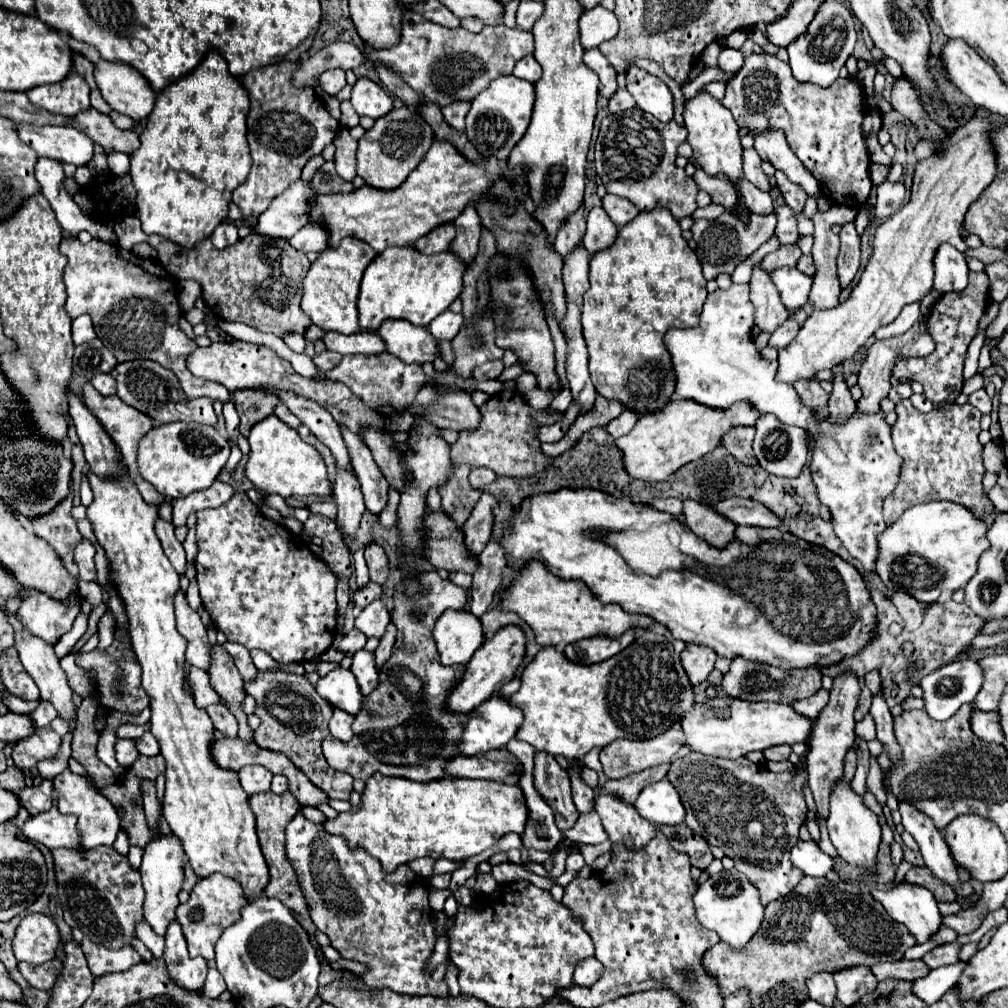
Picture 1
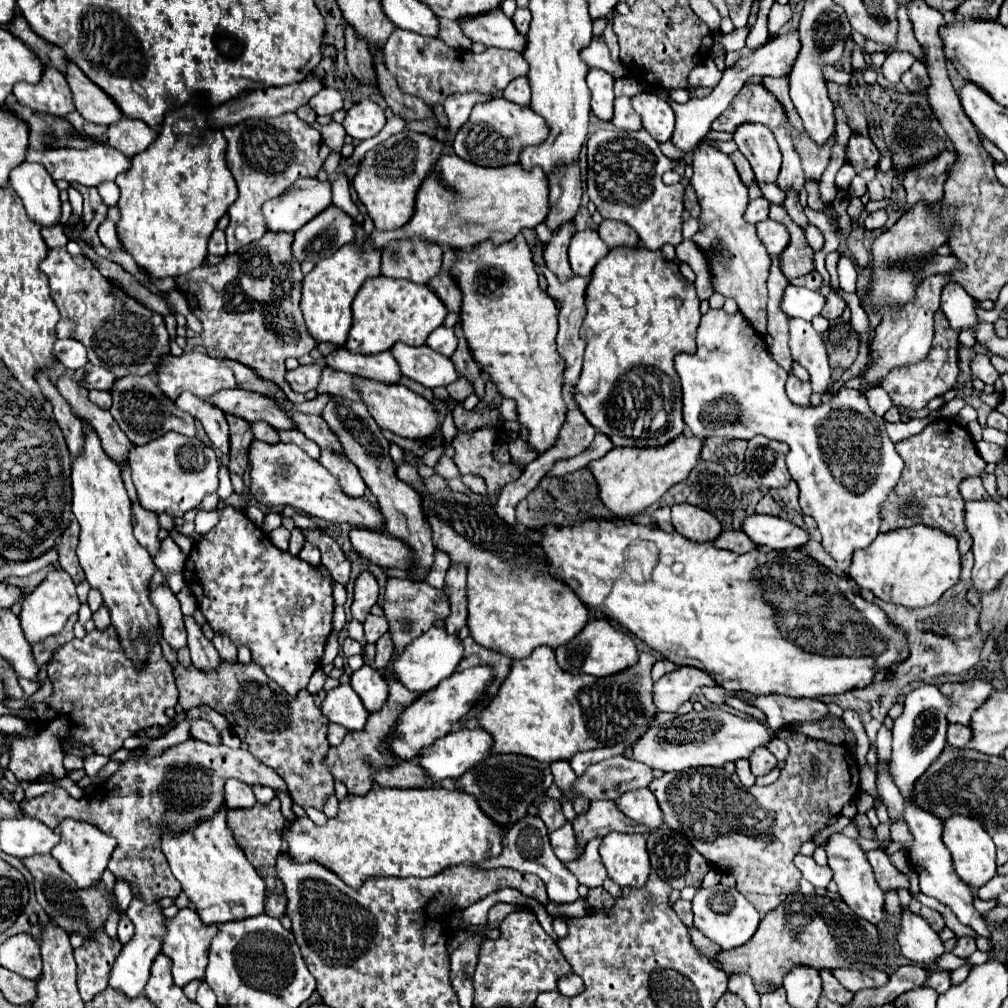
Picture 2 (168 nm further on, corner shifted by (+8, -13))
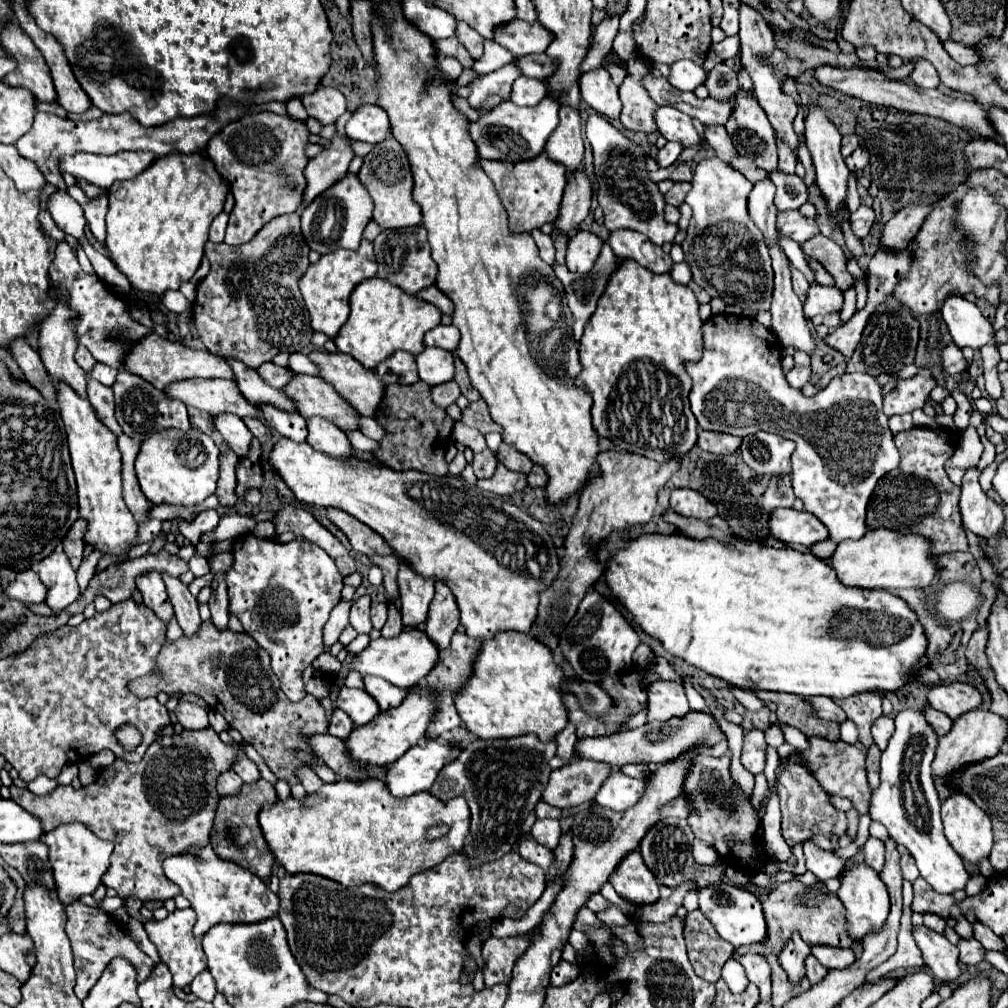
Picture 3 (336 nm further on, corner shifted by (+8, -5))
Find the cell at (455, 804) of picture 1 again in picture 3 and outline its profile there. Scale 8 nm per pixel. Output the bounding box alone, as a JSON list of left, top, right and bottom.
[258,779,470,891]

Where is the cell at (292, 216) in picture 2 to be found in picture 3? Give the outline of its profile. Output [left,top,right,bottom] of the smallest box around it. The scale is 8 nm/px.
[302,133,354,207]

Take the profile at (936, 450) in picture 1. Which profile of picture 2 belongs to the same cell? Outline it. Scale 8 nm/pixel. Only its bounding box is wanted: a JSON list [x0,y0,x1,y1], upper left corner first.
[880,419,986,553]

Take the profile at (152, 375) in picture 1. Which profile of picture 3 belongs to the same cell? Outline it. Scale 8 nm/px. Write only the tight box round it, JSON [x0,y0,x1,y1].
[112,371,190,441]

